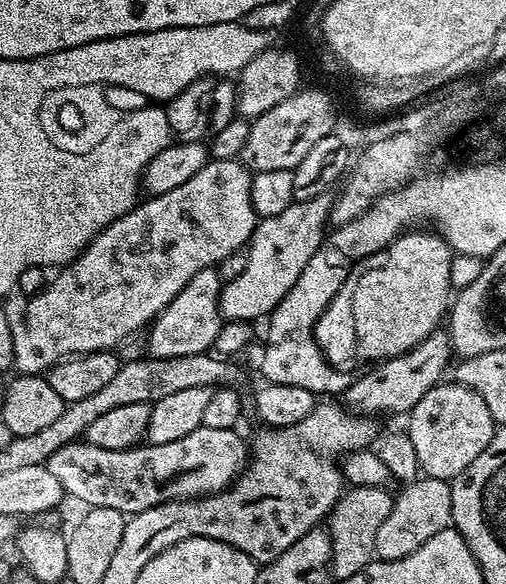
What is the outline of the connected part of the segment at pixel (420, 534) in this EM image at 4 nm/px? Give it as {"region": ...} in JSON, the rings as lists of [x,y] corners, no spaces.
{"region":[[[419,477],[401,488],[399,495],[393,496],[394,504],[384,517],[384,525],[376,529],[374,553],[379,560],[408,557],[408,553],[416,553],[420,545],[432,541],[440,529],[451,526],[452,493],[450,483],[445,479]]]}

